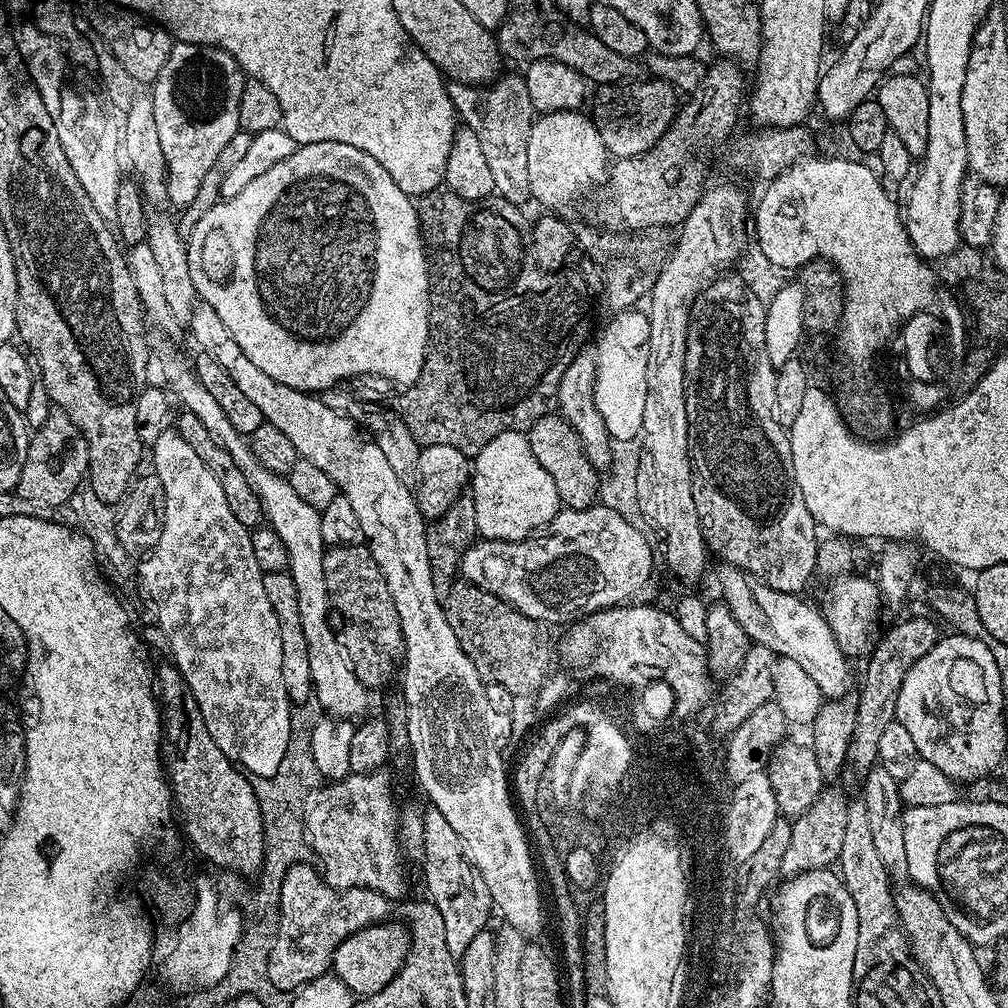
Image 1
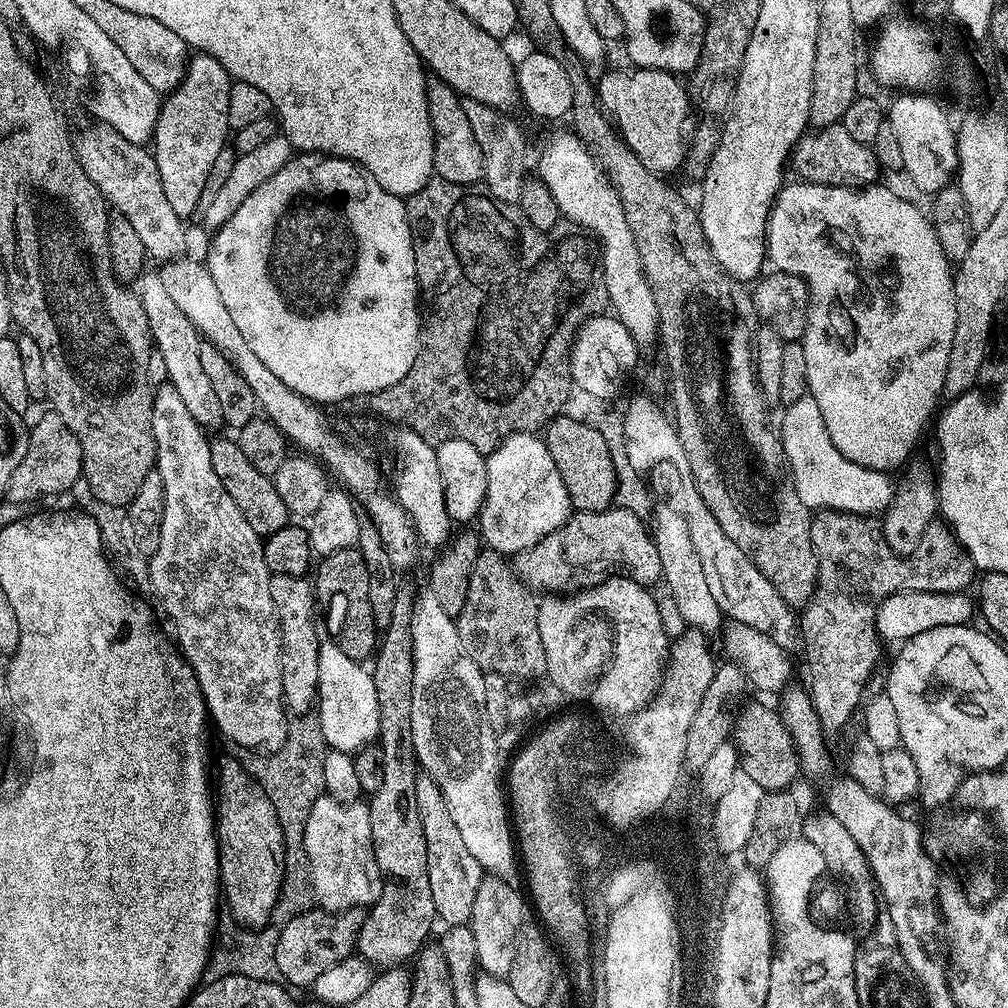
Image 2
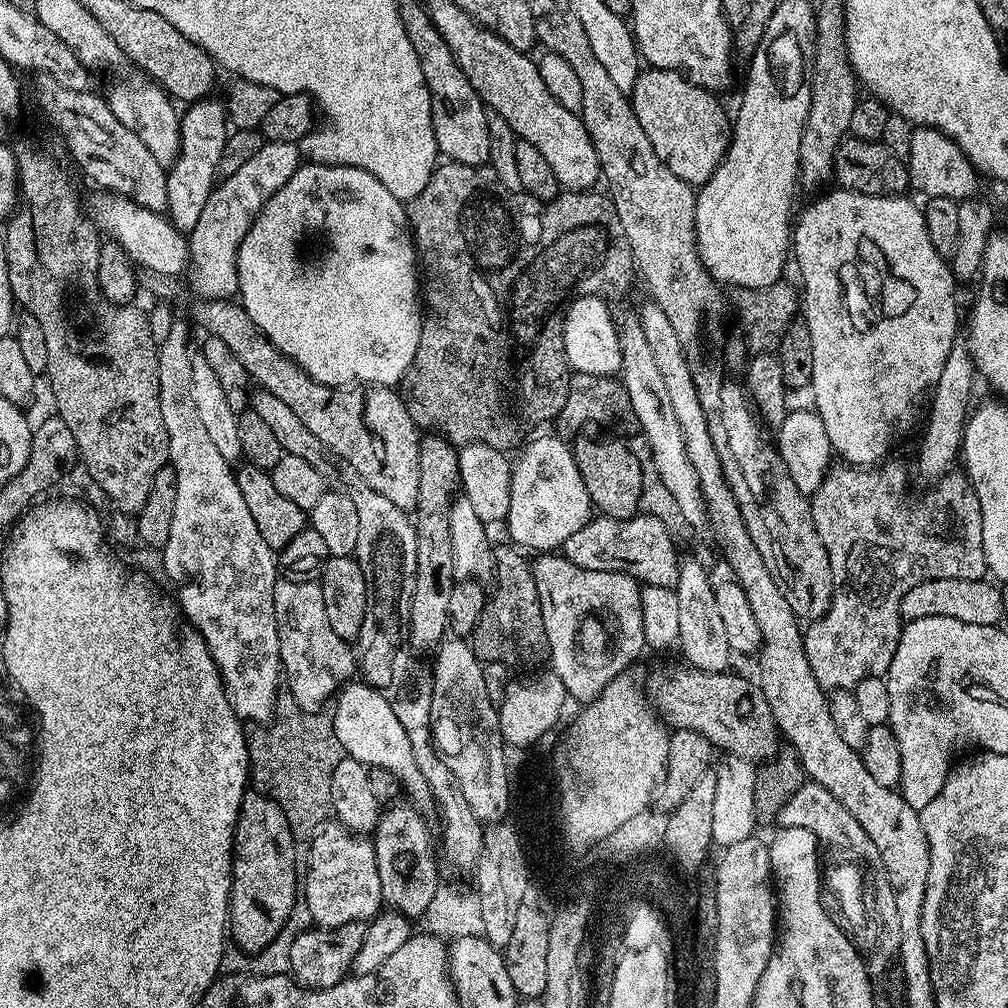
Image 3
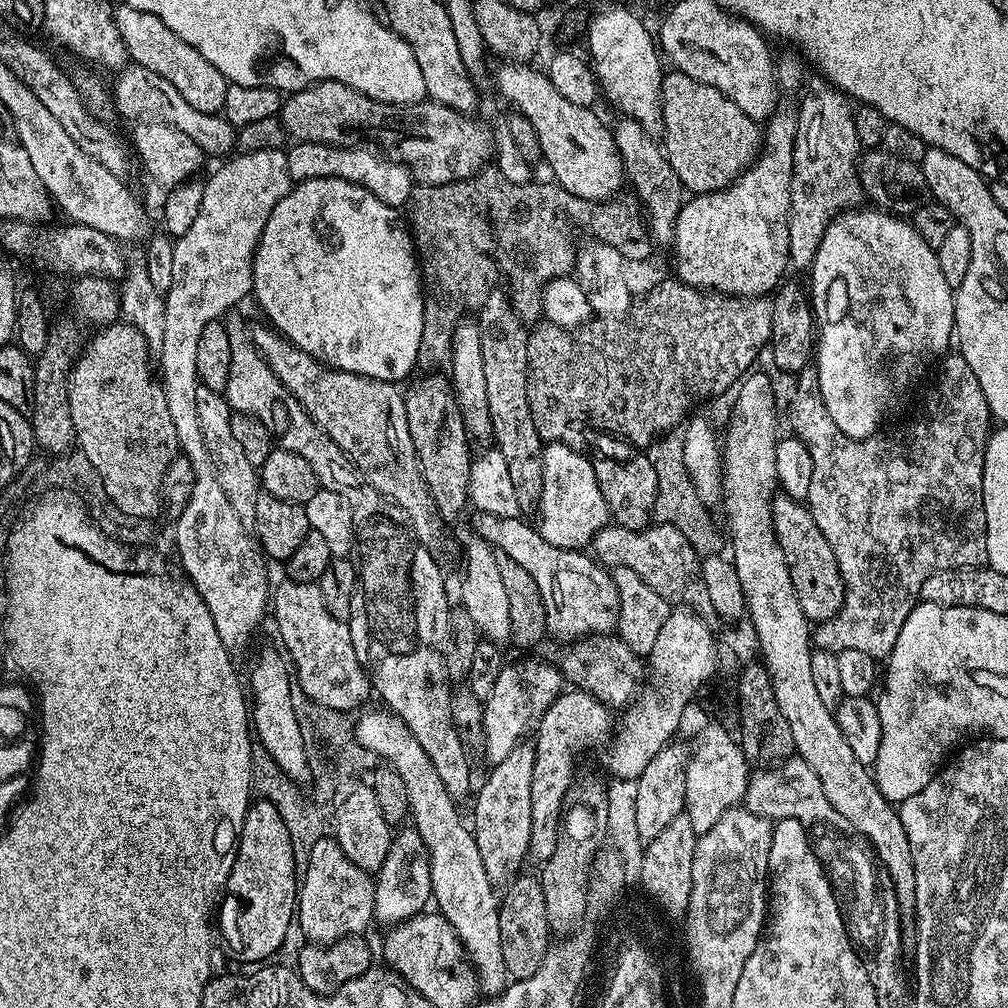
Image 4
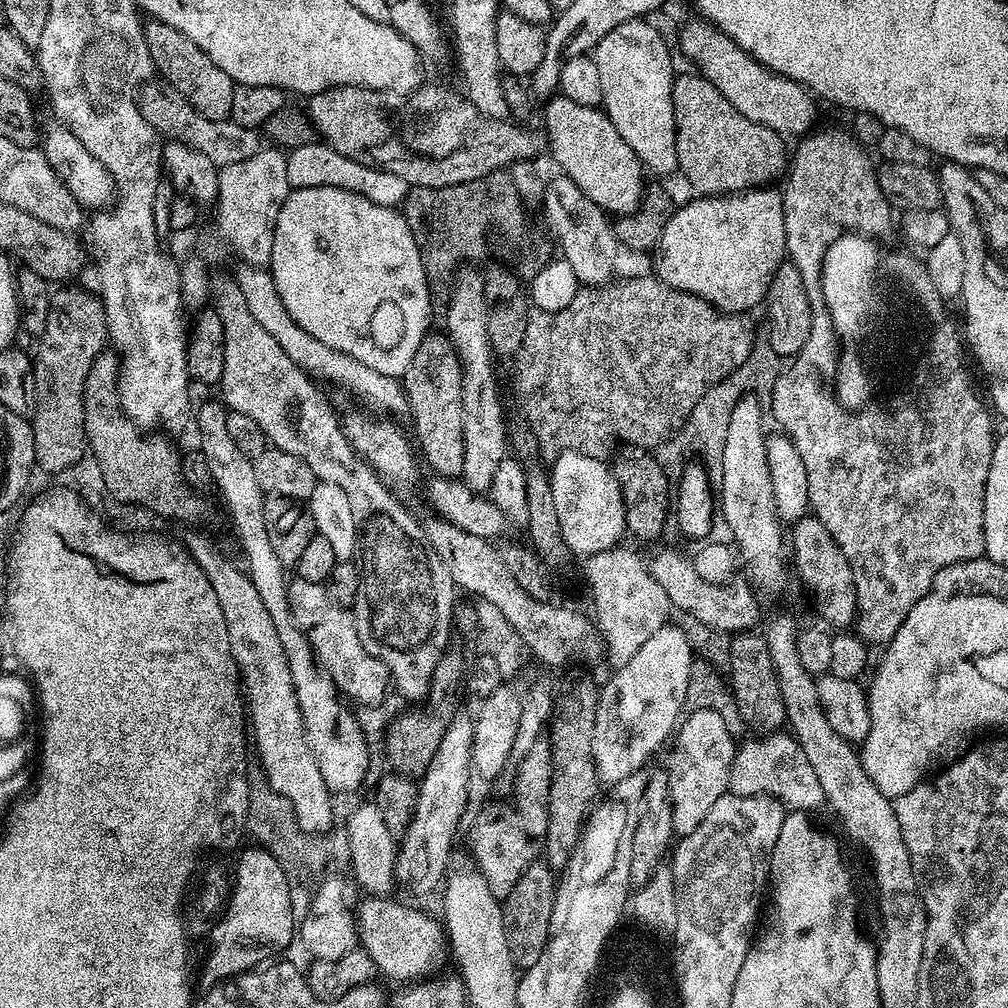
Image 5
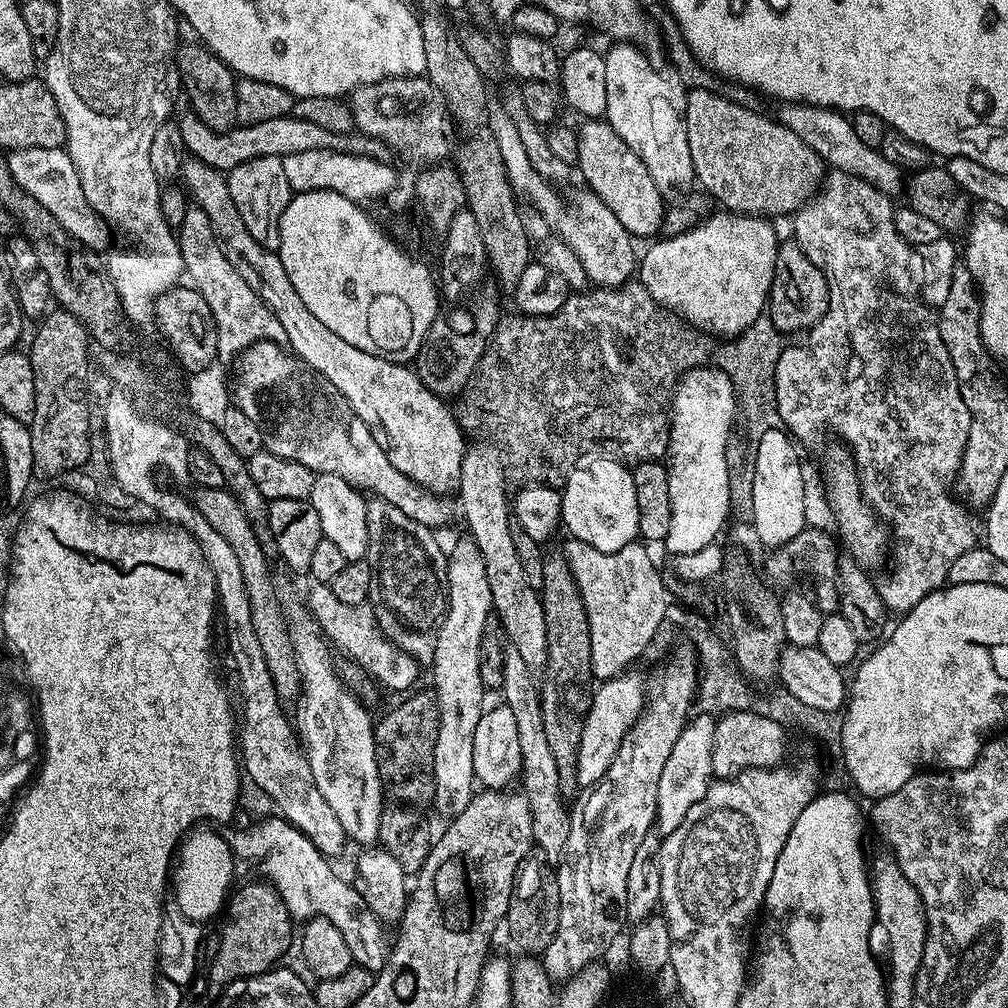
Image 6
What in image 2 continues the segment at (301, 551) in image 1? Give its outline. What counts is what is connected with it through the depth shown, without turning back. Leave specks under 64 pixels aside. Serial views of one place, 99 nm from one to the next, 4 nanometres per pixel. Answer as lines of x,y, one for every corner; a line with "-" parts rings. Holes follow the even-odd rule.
321,639
316,694
324,741
333,752
355,754
379,737
378,694
374,694
371,671
364,667
361,661
346,655
335,639

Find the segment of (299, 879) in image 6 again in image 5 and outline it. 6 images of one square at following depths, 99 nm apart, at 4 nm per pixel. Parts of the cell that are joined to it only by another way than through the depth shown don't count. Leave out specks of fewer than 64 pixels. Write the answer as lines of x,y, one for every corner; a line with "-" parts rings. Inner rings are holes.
371,894
359,901
360,909
355,909
358,944
374,960
374,966
381,977
389,976
400,982
420,982
437,975
440,963
446,954
446,933
441,921
408,904
399,904
384,896

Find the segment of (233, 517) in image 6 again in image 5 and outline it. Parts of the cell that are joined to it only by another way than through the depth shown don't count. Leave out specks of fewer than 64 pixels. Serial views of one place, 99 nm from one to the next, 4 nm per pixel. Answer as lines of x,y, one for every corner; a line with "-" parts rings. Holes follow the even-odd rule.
104,350
99,356
94,358
90,366
90,372
84,379
84,417
88,420
88,432
92,438
93,448
100,457
100,464
104,470
105,480
108,480
109,488
116,492
117,496
127,497
128,500
143,500
144,504
149,504
156,511
166,513
179,513
182,522
196,520
204,512
205,497
191,497
186,492
184,484
177,475
179,469
177,463
182,458
182,452
171,444
169,437
164,434
149,434
141,430
134,421
120,408
120,391
116,381
120,375
120,357
115,351

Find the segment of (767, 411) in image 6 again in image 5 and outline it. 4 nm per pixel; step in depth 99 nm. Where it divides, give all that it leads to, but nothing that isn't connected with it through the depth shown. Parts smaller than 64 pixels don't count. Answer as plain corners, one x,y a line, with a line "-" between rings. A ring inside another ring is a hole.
765,311
757,329
755,346
752,347
749,358
742,362
742,366
736,367
726,379
707,391
691,410
679,432
654,450
656,461
662,467
669,481
679,481
688,462
686,458
691,456
696,446
707,460
705,463
708,465
711,483
716,486
721,484
724,475
723,451
726,446
727,431
730,428
730,414
742,397
753,395
762,388
769,389
777,375
778,367
776,368
776,364
780,362
780,358
776,355
776,351
769,346
771,341
772,315

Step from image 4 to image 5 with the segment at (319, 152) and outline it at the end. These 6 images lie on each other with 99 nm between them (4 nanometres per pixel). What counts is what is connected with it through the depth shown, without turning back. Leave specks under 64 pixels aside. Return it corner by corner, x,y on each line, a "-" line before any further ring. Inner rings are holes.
323,142
304,144
301,148
293,148
287,153
286,178
289,189
317,188
318,186
330,186
350,190
354,194
362,194
370,198
370,202
378,202
378,206
399,209
408,196
409,184
398,174
386,172
383,168
377,168
370,164
360,164
357,160
346,158
329,148

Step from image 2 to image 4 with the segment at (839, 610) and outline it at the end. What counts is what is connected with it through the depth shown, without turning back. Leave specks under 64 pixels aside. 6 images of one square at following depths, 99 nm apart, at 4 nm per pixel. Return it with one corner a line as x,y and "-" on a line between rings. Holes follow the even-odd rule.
948,354
939,361
940,364
940,377
936,380
936,385
928,392
928,405
917,414
913,420
908,420
905,424
900,424
897,428
892,428
889,432
884,432
885,430
878,430
872,436
867,436
864,440
855,440
850,438
838,428
834,426
834,418
830,418
830,414
826,410
826,406
822,402
820,397
820,389
816,382
815,371
805,370
799,373
798,379
800,380
796,384
796,393
792,396
792,428
794,431
795,439
801,440
806,446
806,450
810,454
810,462
812,463
812,477
810,478
810,490
808,491
808,498
806,501
806,507
808,513
814,518
814,522
818,522
818,530
822,530
822,534
826,538
826,542
830,542
830,546
834,550
834,558
838,558
838,566
840,567
840,573
844,579
844,605
840,613
834,617
833,620
823,621
819,625
820,628
815,629
814,632
814,644
816,648
824,648
828,652
838,653
842,650
862,650
866,654
875,656
877,658
887,658
890,653
892,653
892,647
894,642
898,642
898,630
902,630
902,622
906,622
906,618
910,614
910,610
914,607
916,603
920,600
920,591
922,590
922,582
926,582
926,578
930,578
930,574
938,574
938,570
958,570
959,568
978,568
981,567
987,561
988,551
986,550
986,538
988,537
988,523
986,522
986,510
984,509
984,448
988,445
988,438
990,435
990,427
988,428
988,423
993,423
994,417
992,411
988,408
988,403
986,402
986,394
982,394
982,386
978,386
978,378
974,378
974,370
970,370
970,366
966,366
966,358
962,358
958,354

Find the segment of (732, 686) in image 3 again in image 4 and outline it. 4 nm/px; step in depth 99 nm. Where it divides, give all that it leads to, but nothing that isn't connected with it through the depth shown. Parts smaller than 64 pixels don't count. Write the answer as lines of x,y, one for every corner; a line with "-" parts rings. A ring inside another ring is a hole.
611,635
586,636
571,644
574,645
566,649
558,659
558,667
561,677
567,683
569,680
573,689
588,692
613,709
623,709
637,695
636,687
640,679
646,676
646,664
636,651
626,646
624,640

